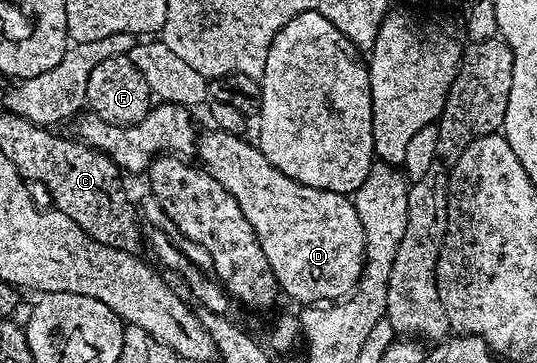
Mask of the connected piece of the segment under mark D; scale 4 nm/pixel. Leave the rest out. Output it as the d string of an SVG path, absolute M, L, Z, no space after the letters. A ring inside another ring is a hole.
M210 130L198 137L197 154L203 158L202 167L213 178L217 178L217 182L221 182L221 186L225 186L225 190L229 190L229 194L233 194L233 198L237 198L237 204L241 206L241 212L249 218L249 222L253 226L253 230L257 234L257 238L261 242L261 250L265 250L265 258L269 258L269 266L275 275L275 281L279 284L280 289L284 293L287 292L295 300L300 300L300 305L315 306L320 302L338 302L351 295L355 283L359 281L359 275L363 273L363 266L367 251L365 250L365 230L361 226L361 218L357 218L357 210L354 203L342 192L326 192L320 188L313 186L305 186L301 182L297 182L293 178L289 178L285 174L281 174L281 170L277 170L265 158L265 154L259 151L254 143L251 144L247 138L243 136L234 136L231 133L225 133L218 130Z

